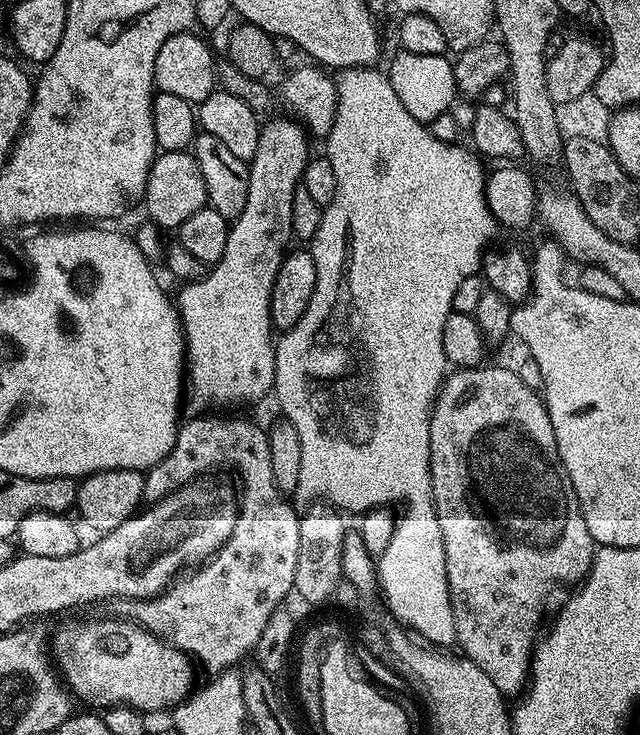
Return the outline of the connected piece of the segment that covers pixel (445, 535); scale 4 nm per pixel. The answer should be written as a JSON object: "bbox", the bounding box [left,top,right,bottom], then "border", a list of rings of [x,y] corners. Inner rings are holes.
{"bbox":[430,367,598,698],"border":[[[484,367],[456,368],[449,371],[441,383],[440,391],[436,393],[430,418],[432,500],[436,503],[436,513],[442,526],[442,538],[446,550],[446,578],[450,590],[450,602],[454,610],[456,644],[463,655],[473,660],[482,670],[486,670],[490,682],[494,682],[494,686],[498,686],[498,690],[503,692],[505,697],[512,698],[525,691],[530,679],[532,653],[536,647],[538,633],[545,623],[544,599],[547,598],[548,591],[558,587],[559,584],[579,585],[588,575],[598,545],[592,539],[590,530],[586,530],[586,518],[582,518],[578,494],[574,494],[570,474],[566,474],[566,466],[562,466],[562,458],[558,454],[558,446],[554,438],[554,426],[550,422],[550,414],[544,405],[541,393],[526,386],[518,372],[511,367],[510,369]]]}

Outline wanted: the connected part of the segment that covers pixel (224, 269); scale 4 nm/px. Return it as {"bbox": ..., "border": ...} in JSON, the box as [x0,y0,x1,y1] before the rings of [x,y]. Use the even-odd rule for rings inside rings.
{"bbox":[174,120,310,410],"border":[[[272,120],[265,123],[260,130],[258,138],[258,150],[254,150],[254,158],[248,166],[248,189],[246,190],[246,206],[242,214],[231,221],[228,237],[226,238],[226,254],[217,264],[211,265],[210,271],[201,276],[199,280],[194,280],[183,285],[184,288],[177,296],[174,296],[176,310],[180,314],[180,326],[184,330],[184,343],[186,345],[186,396],[192,399],[192,404],[196,410],[224,410],[220,408],[236,408],[239,404],[252,404],[255,400],[260,400],[264,395],[273,391],[276,383],[276,350],[274,347],[274,327],[272,325],[271,314],[271,291],[274,290],[275,278],[278,277],[279,267],[282,266],[284,257],[289,251],[288,240],[293,239],[292,235],[292,203],[294,202],[294,190],[301,183],[304,175],[304,167],[308,165],[310,151],[308,152],[309,133],[305,125],[290,120]]]}

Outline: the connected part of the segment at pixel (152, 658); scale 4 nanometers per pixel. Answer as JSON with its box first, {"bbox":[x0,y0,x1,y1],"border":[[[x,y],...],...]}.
{"bbox":[54,620,194,712],"border":[[[128,620],[72,622],[59,630],[54,648],[58,652],[55,667],[71,695],[100,708],[125,704],[140,712],[171,710],[189,699],[194,688],[194,664],[188,654]]]}

